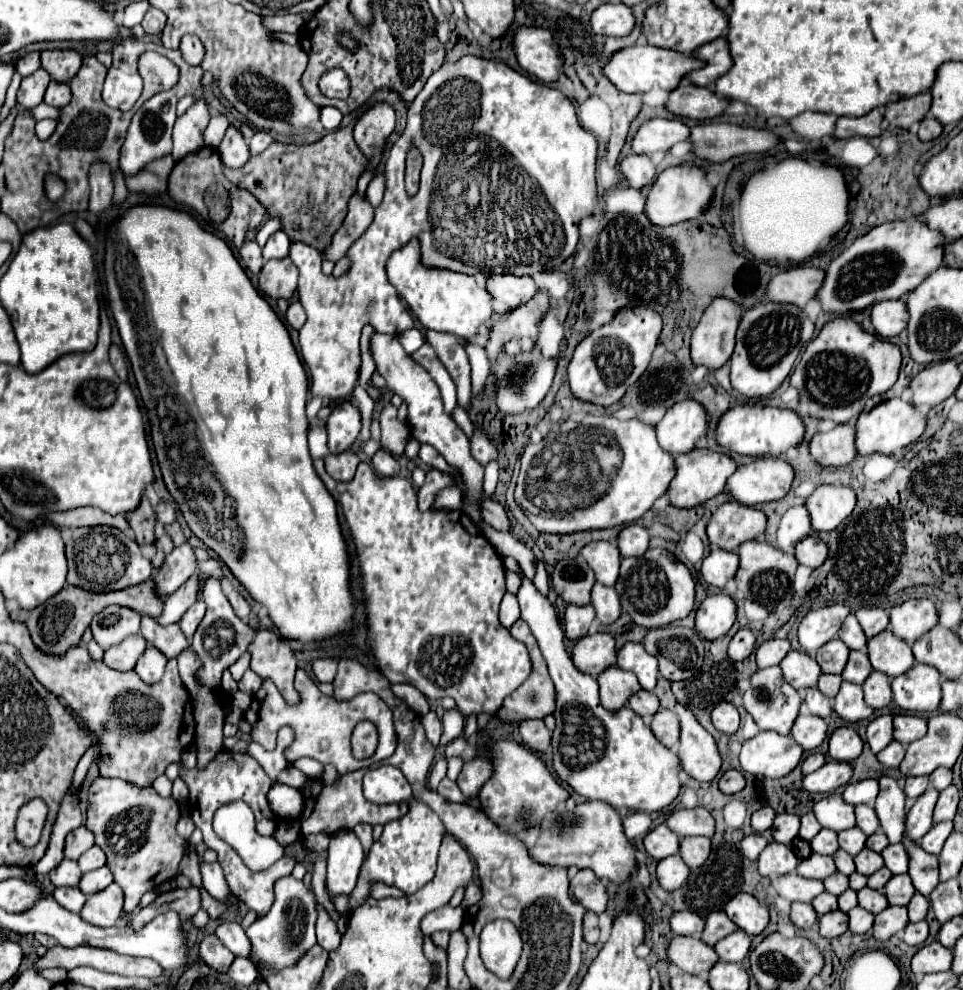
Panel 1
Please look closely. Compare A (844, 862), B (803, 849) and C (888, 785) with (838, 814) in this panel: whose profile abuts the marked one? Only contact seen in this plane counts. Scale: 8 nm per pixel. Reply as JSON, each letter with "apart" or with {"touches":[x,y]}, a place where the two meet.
{"A":"apart","B":"apart","C":"apart"}

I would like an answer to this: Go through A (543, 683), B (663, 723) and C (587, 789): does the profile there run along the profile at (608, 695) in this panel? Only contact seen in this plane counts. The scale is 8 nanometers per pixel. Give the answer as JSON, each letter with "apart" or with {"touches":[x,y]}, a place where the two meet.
{"A":"apart","B":"apart","C":{"touches":[601,702]}}

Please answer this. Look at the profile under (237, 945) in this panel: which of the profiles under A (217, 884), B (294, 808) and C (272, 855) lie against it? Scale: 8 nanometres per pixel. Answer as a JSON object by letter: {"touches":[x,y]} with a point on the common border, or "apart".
{"A":"apart","B":"apart","C":"apart"}

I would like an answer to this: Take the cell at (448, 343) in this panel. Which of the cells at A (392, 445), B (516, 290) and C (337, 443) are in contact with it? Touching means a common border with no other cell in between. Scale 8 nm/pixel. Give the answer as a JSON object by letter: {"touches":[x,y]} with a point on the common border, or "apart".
{"A":"apart","B":"apart","C":"apart"}

